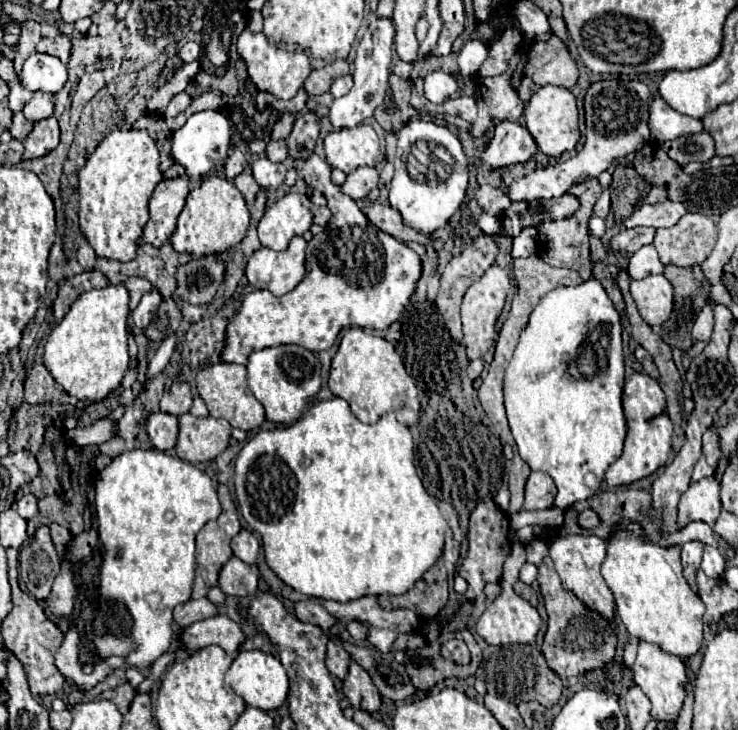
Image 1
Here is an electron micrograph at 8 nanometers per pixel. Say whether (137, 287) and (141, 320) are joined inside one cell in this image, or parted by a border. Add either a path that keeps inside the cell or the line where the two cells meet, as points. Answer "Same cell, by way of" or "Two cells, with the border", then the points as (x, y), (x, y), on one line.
Two cells, with the border (131, 312), (135, 310), (135, 308), (137, 308), (139, 302), (141, 301), (141, 298), (145, 294), (148, 294), (149, 292), (152, 292), (156, 289)

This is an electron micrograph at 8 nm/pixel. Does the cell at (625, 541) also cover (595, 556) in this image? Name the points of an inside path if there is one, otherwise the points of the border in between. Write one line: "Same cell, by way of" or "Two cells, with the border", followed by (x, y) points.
Two cells, with the border (608, 541), (607, 557), (601, 566), (601, 574), (614, 594), (616, 615)

